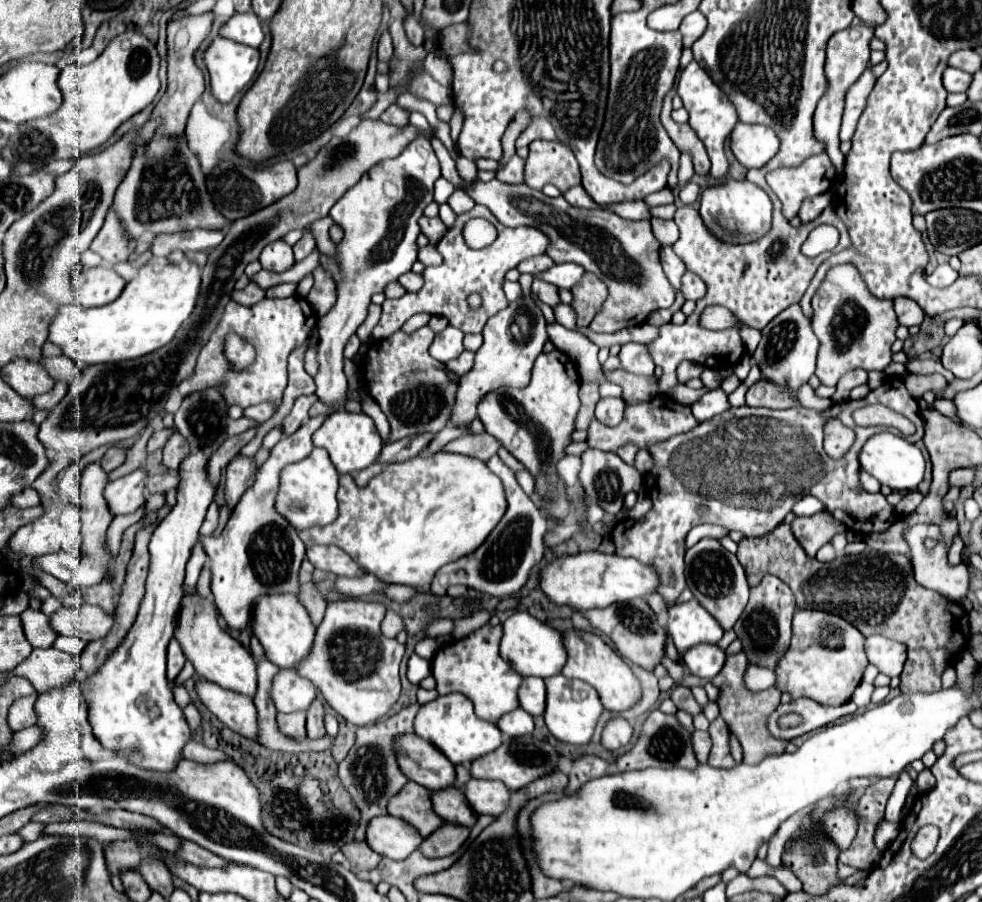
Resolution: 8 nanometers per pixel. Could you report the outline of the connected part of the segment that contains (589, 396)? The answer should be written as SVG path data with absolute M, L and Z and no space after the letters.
M589 383L589 385L581 385L579 389L579 397L581 397L581 409L577 413L577 421L575 421L575 429L587 429L591 417L593 417L593 411L595 411L595 405L599 401L599 391L597 391L597 385Z

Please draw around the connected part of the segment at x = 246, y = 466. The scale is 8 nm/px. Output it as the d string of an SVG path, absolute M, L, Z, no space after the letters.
M237 455L227 465L227 471L225 471L225 501L227 501L229 511L237 505L237 501L241 499L245 489L249 489L253 485L255 473L257 473L257 465L249 457Z

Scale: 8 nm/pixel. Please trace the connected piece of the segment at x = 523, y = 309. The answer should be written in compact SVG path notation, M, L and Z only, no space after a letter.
M523 287L523 301L517 299L517 301L511 301L505 309L501 309L499 313L495 313L483 327L483 345L479 347L479 351L475 353L475 365L473 369L463 375L459 379L459 391L457 391L457 405L453 407L453 415L451 415L451 421L455 421L457 425L461 427L467 427L475 417L477 417L477 403L479 399L497 389L497 387L525 387L531 379L531 369L533 369L533 363L537 359L537 355L543 351L543 341L547 341L547 323L545 323L545 317L539 309L539 305L535 303L535 299L531 297L531 289Z

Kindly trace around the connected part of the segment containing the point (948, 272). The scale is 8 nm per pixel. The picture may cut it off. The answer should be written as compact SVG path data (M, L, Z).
M945 263L945 265L939 265L929 277L927 277L927 281L931 283L931 285L937 285L937 287L945 287L945 285L951 285L957 279L957 271L953 271L951 267L949 267L949 263Z

